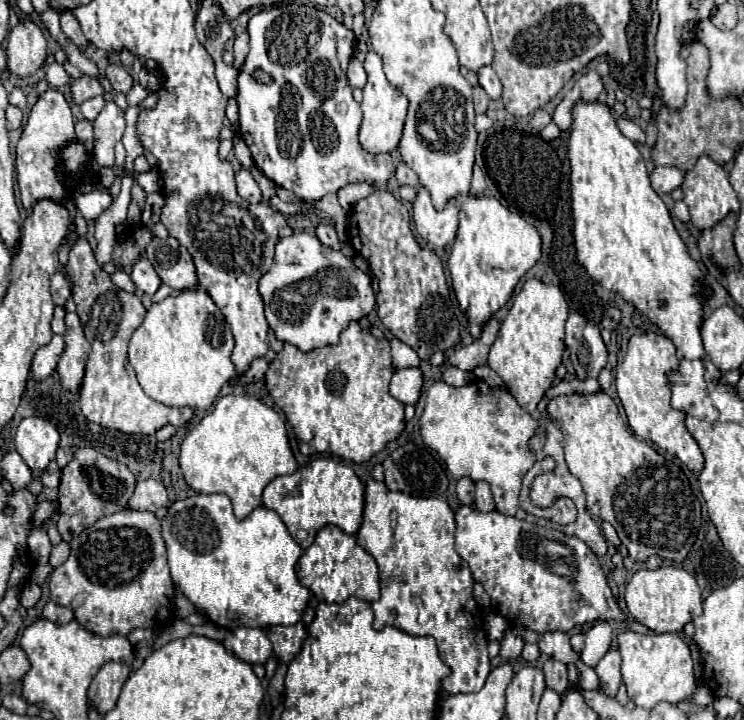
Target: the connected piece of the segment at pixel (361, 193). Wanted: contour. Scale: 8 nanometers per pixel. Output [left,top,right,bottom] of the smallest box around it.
[337,182,373,210]

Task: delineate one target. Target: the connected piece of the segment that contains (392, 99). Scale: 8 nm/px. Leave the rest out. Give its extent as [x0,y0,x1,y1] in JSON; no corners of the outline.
[359,50,409,154]

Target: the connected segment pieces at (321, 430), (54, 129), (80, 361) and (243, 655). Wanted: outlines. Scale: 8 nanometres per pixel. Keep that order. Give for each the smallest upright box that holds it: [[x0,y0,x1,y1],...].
[[265,322,405,464],[17,88,75,210],[57,314,91,392],[223,628,273,664]]

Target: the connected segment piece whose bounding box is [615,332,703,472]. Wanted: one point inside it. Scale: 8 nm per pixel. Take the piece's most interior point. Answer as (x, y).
(643, 386)

